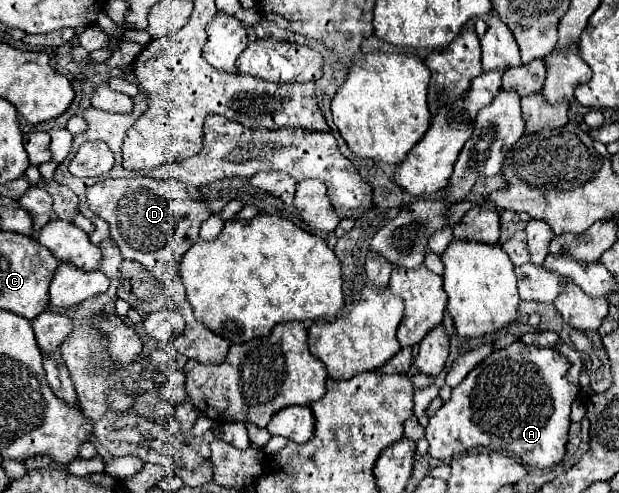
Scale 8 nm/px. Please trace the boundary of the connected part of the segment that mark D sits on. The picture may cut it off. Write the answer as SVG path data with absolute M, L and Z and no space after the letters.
M116 178L116 180L100 180L92 188L86 190L86 202L88 208L106 220L110 224L110 238L118 244L122 258L136 260L140 262L154 278L168 282L168 280L180 280L178 270L180 270L180 260L186 254L186 250L200 240L198 232L204 220L212 216L210 206L200 200L194 202L186 190L184 184L176 180L154 180L154 178Z

